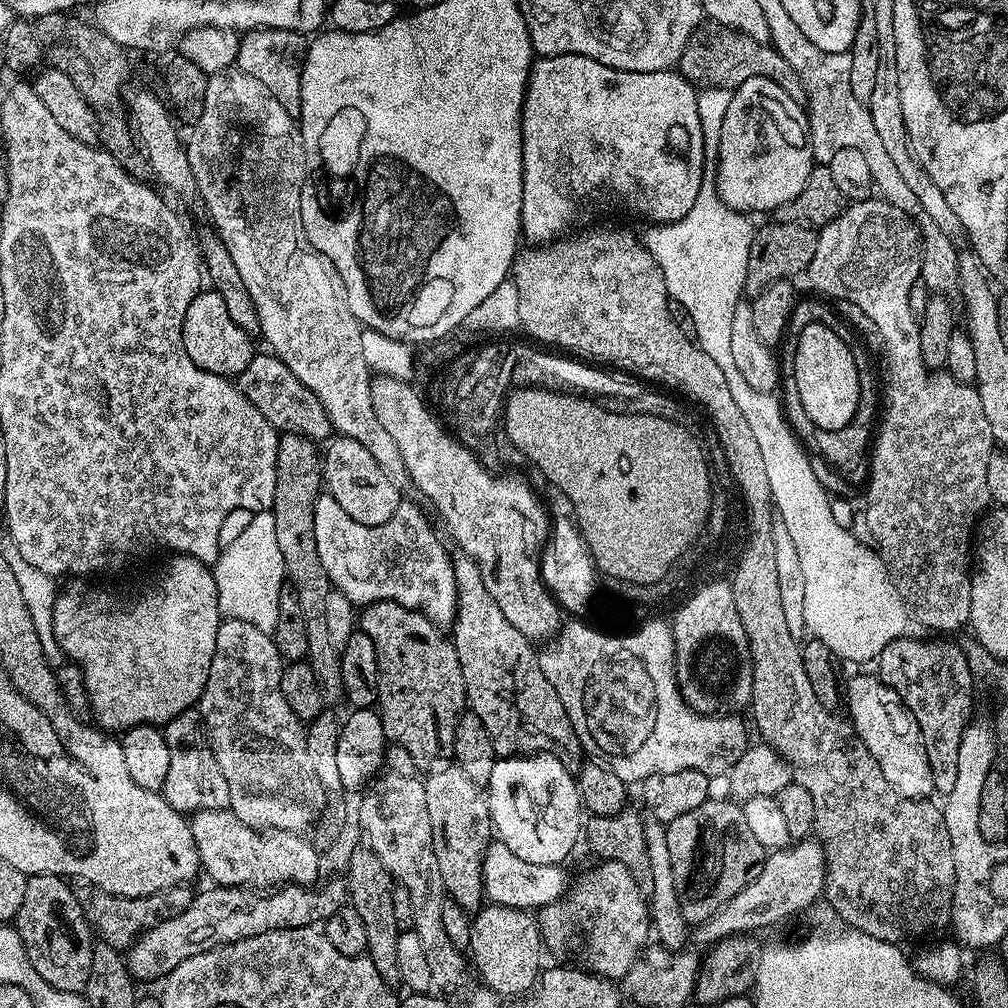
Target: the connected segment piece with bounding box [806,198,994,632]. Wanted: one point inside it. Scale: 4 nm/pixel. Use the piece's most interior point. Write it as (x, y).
(927, 479)

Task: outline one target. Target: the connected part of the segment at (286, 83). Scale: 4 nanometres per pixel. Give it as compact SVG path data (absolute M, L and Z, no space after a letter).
M255 28L252 32L240 36L240 45L236 55L235 67L250 78L258 78L262 86L294 117L299 117L302 102L302 66L306 40L299 32L274 30L273 28Z

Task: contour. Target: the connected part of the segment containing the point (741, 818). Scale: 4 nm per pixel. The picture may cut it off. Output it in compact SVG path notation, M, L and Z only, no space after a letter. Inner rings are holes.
M710 798L695 810L674 818L666 827L666 847L670 850L670 866L674 866L674 890L678 890L678 902L689 925L710 918L738 890L758 878L766 849L754 838L739 803L728 798Z

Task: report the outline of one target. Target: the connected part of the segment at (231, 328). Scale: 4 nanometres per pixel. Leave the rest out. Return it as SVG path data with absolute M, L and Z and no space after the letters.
M201 290L190 302L190 310L186 310L186 318L182 326L182 342L186 346L186 354L201 368L210 374L218 374L236 378L249 366L254 355L253 337L234 318L230 318L226 310L226 302L217 292Z

